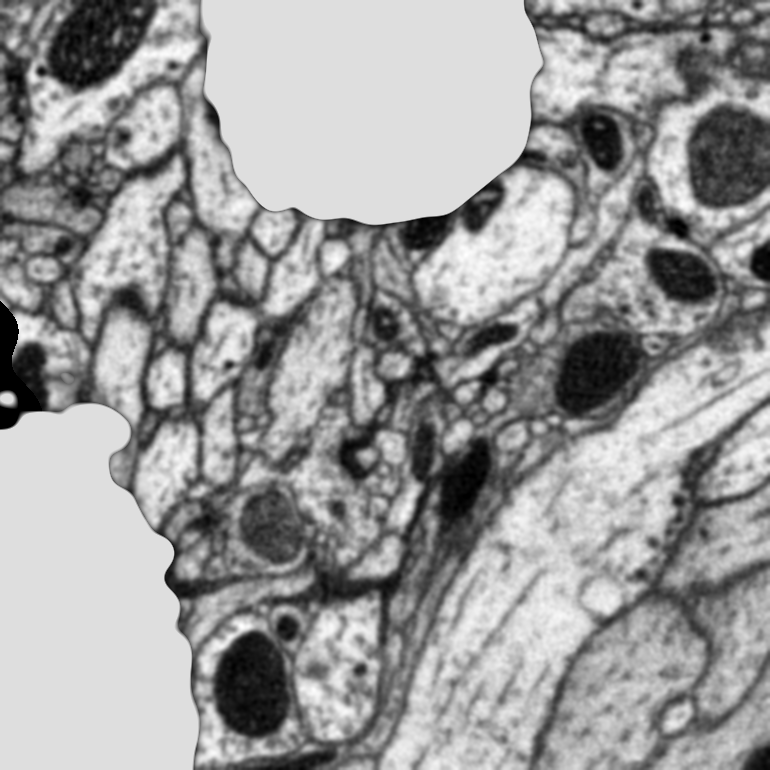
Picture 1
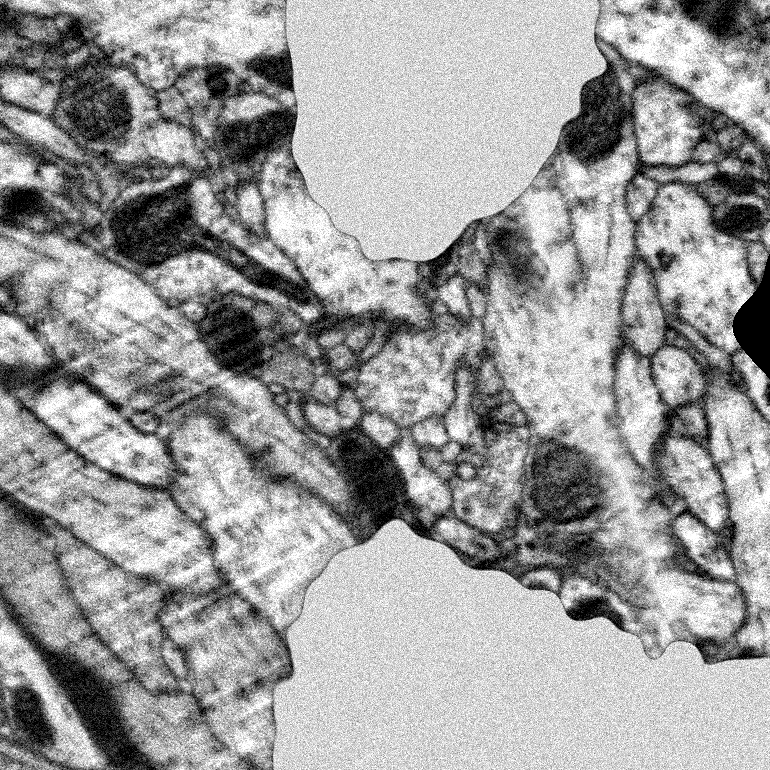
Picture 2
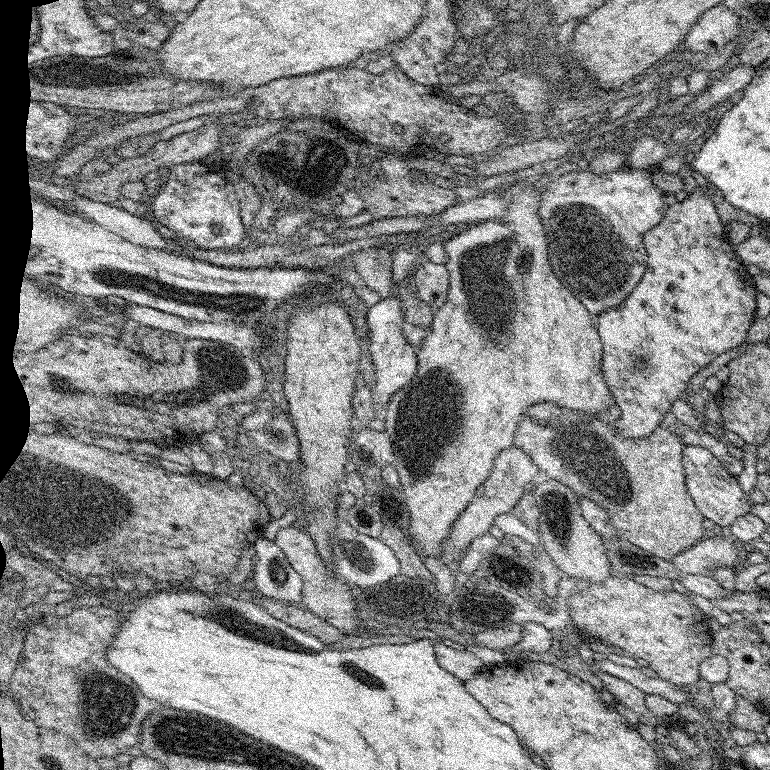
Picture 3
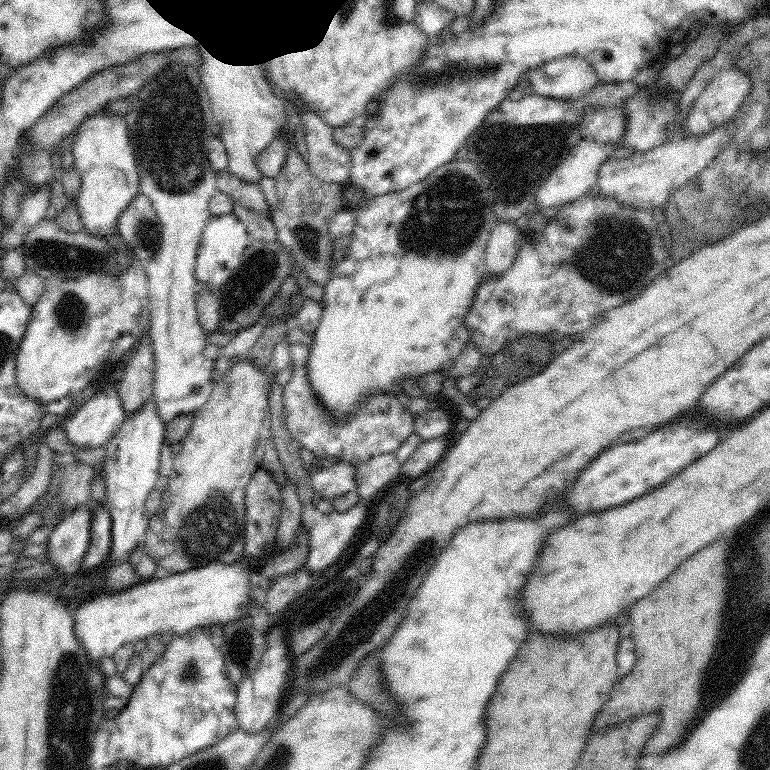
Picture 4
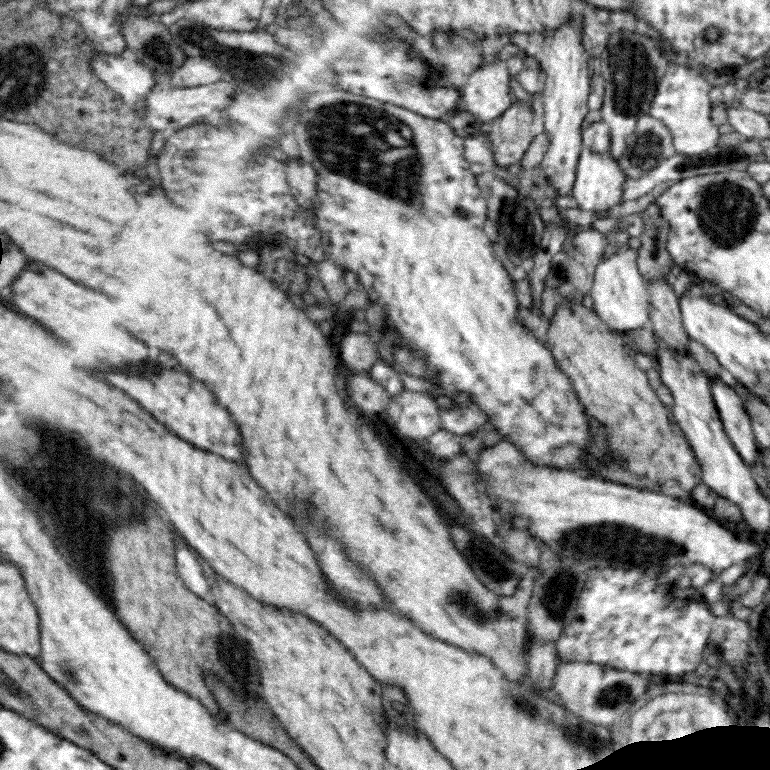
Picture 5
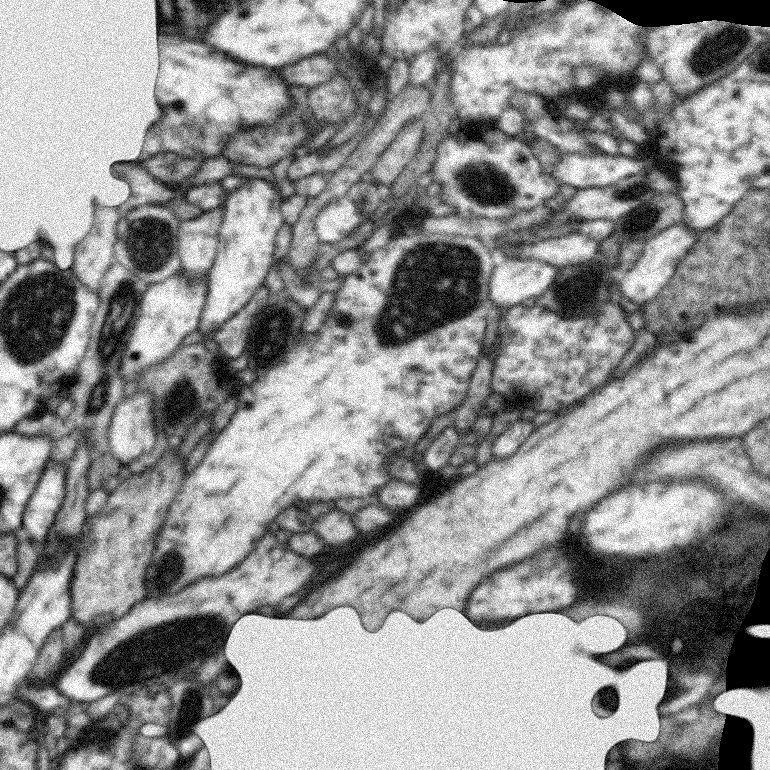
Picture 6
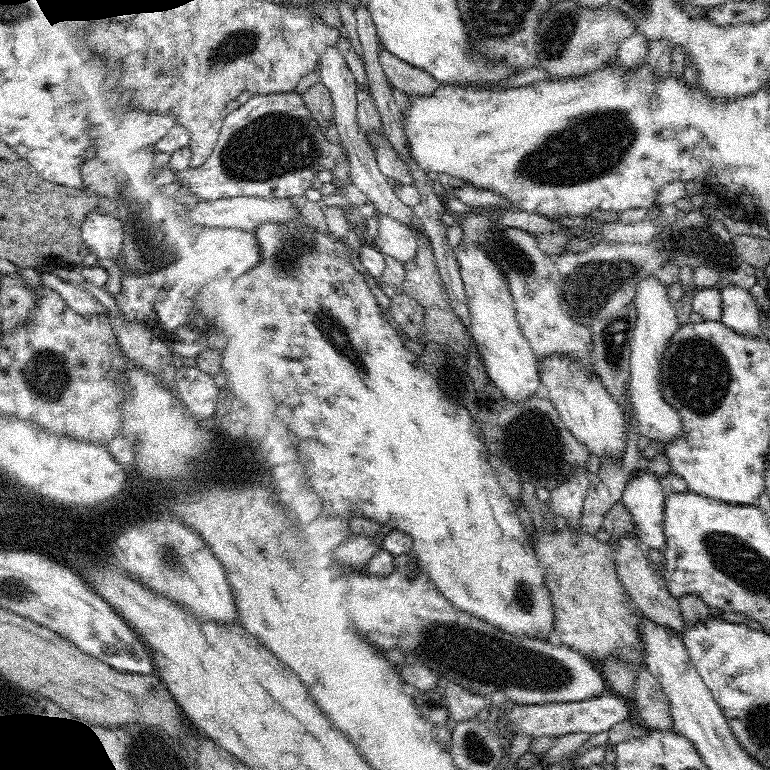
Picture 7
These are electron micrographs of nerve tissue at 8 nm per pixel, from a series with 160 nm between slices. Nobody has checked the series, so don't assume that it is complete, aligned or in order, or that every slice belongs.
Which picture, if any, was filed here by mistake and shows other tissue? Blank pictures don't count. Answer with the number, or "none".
3

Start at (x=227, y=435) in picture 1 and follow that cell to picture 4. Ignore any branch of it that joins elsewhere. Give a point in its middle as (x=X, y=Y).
(x=169, y=133)

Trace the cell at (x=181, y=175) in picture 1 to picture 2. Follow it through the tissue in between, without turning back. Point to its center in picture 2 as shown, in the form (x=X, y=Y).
(x=701, y=275)

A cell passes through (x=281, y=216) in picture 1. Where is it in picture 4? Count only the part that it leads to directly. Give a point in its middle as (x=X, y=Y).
(x=223, y=240)

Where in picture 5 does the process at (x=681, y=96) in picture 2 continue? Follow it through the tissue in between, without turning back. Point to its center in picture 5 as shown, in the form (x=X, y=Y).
(x=680, y=101)

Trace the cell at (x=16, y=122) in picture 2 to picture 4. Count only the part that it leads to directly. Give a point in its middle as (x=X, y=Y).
(x=650, y=180)

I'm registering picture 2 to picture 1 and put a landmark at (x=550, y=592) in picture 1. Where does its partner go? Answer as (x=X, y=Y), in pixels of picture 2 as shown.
(x=276, y=544)

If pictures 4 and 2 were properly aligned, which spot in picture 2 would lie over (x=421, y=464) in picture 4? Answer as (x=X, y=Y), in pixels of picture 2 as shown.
(x=342, y=442)

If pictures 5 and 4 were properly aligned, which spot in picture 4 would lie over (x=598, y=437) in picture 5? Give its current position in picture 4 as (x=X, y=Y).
(x=217, y=521)

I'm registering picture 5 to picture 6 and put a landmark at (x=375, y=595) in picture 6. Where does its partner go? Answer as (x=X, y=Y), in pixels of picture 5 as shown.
(x=355, y=497)

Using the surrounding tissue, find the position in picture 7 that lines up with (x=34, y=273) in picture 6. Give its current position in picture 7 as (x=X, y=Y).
(x=705, y=332)

